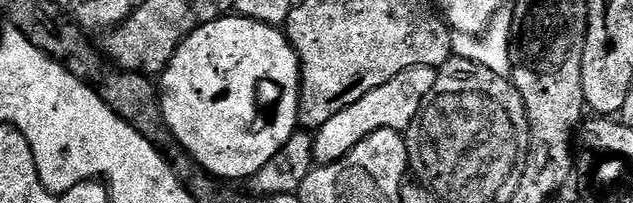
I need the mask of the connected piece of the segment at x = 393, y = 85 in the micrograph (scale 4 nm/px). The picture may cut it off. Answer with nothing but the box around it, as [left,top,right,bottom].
[314,66,436,164]

